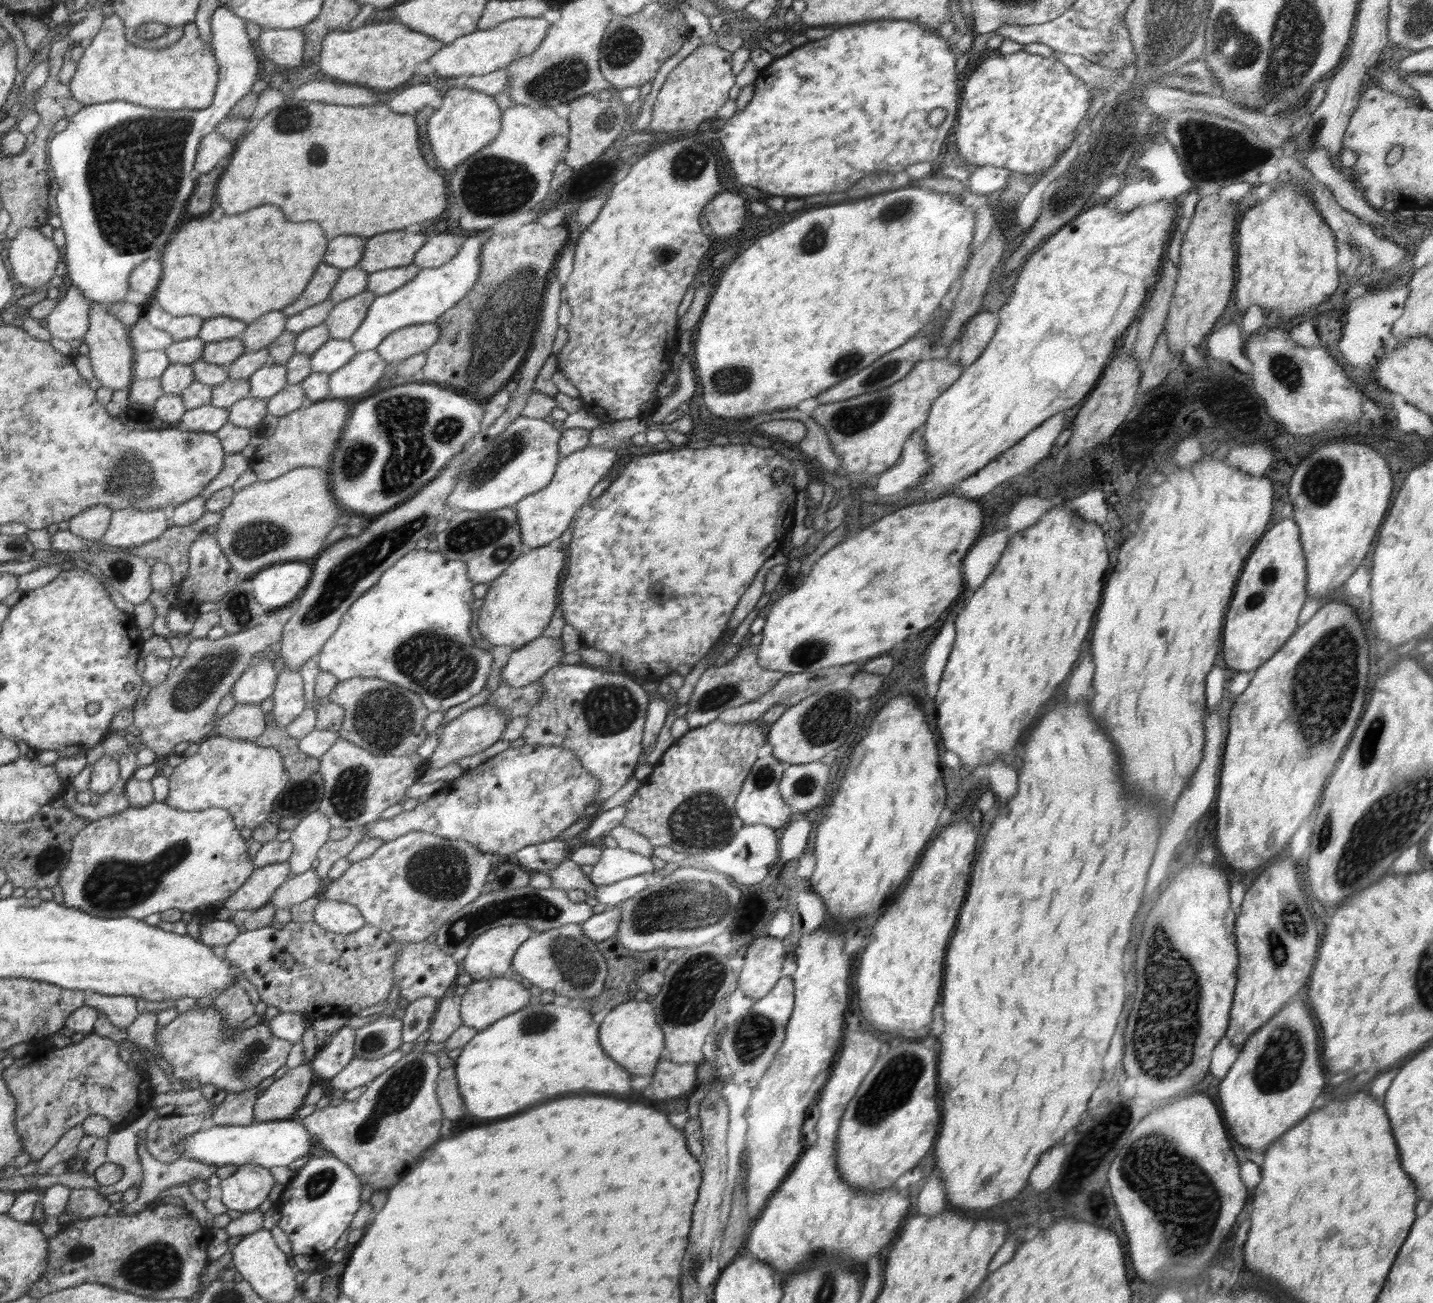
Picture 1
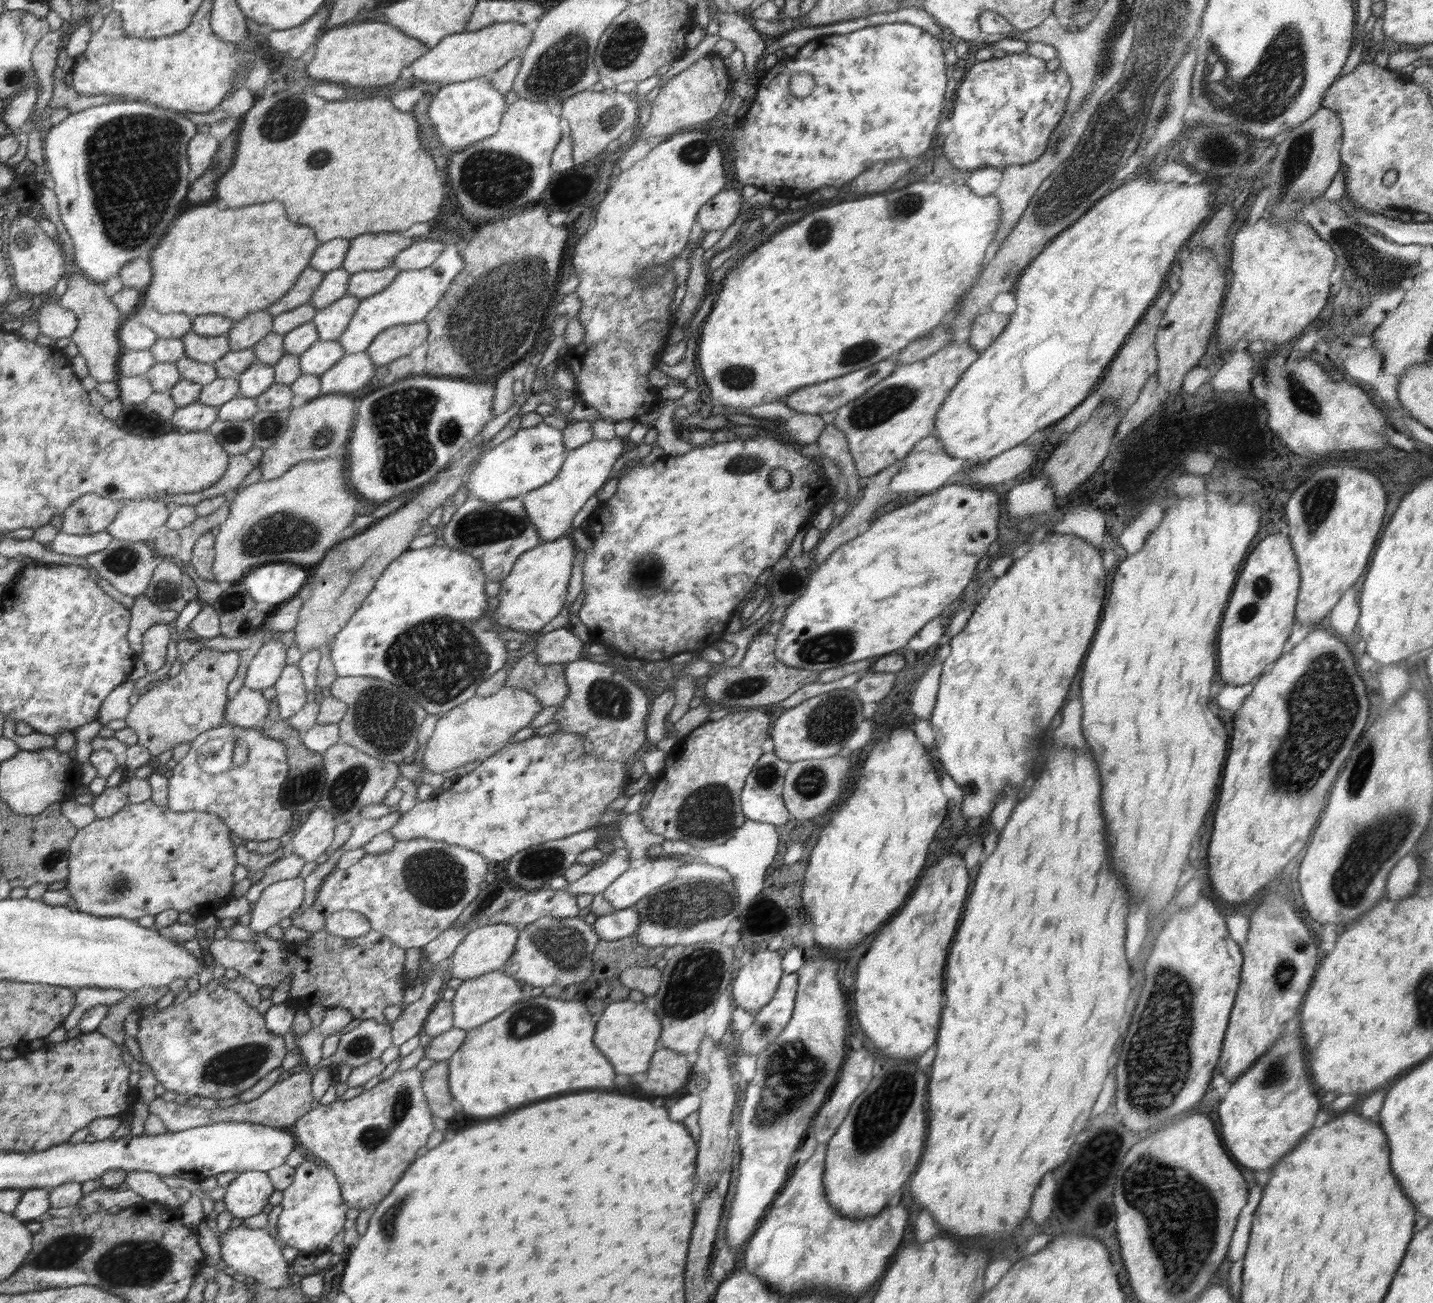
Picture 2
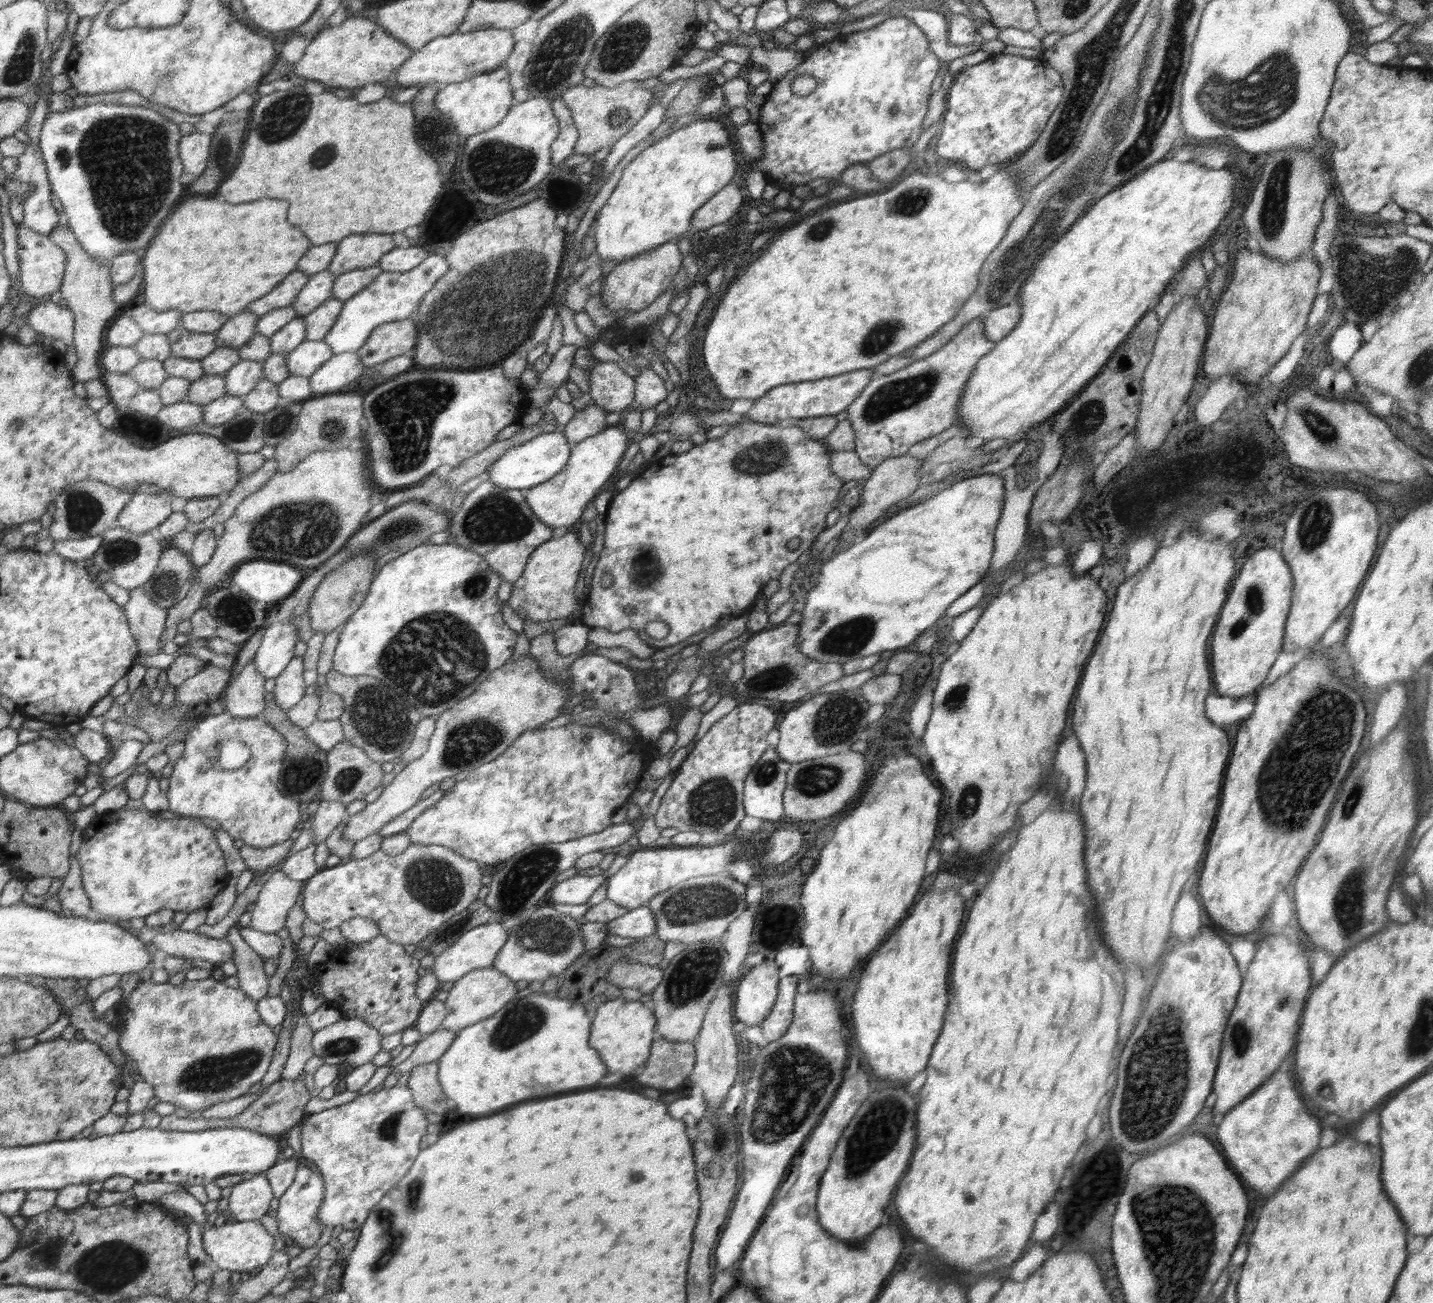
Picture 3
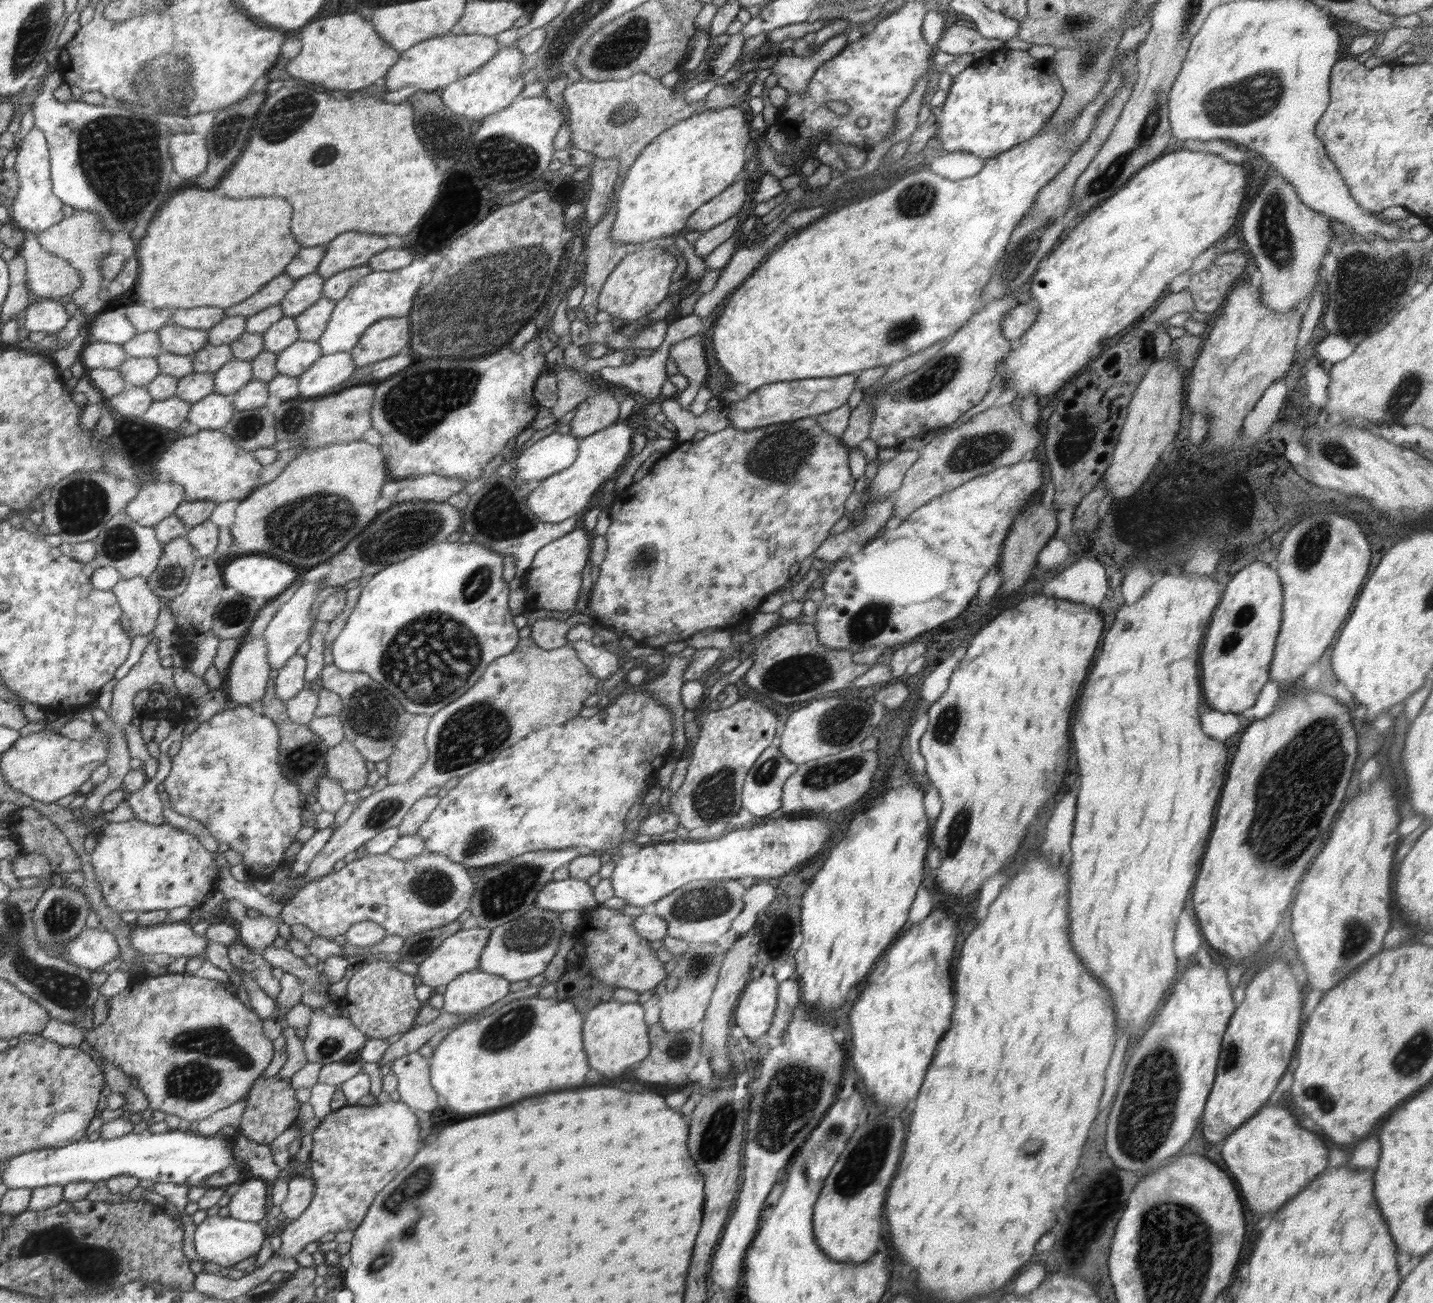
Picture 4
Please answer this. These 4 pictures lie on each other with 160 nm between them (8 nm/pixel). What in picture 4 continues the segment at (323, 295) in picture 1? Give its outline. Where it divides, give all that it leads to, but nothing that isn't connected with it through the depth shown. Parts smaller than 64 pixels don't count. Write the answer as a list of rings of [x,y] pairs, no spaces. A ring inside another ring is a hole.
[[[286,272],[264,285],[254,296],[248,297],[246,301],[239,302],[224,309],[226,317],[252,316],[265,308],[278,305],[280,301],[294,288],[296,278],[292,278]]]

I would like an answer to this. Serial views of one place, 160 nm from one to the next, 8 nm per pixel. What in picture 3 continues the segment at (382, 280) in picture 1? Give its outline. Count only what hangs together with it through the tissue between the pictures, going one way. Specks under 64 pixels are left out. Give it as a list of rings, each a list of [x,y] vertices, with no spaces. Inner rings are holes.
[[[374,265],[341,274],[335,278],[331,295],[338,300],[347,301],[363,291],[382,271],[382,267]]]

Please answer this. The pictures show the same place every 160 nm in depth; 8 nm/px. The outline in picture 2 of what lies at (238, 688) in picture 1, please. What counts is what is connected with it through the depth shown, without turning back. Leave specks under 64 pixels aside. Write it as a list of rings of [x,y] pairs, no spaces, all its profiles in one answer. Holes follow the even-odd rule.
[[[274,635],[274,639],[266,641],[251,660],[243,686],[261,693],[274,687],[287,665],[286,652],[287,648],[279,640],[278,635]]]

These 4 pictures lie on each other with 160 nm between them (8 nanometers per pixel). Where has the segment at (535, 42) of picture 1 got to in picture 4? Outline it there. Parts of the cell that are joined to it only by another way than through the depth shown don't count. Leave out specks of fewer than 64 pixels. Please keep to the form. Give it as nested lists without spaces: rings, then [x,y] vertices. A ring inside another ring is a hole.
[[[450,32],[428,38],[427,41],[419,42],[418,45],[405,50],[399,56],[398,62],[392,66],[391,70],[388,70],[386,88],[388,91],[398,91],[408,86],[423,92],[442,90],[444,87],[468,77],[468,74],[482,69],[502,48],[495,36],[482,34],[455,35]]]

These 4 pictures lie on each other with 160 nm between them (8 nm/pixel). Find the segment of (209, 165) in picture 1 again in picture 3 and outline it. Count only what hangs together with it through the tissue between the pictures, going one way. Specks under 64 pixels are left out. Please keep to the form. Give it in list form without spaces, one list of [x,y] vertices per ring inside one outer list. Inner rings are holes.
[[[190,134],[180,140],[178,152],[180,162],[184,168],[180,182],[190,184],[202,176],[211,158],[211,136],[210,134]]]

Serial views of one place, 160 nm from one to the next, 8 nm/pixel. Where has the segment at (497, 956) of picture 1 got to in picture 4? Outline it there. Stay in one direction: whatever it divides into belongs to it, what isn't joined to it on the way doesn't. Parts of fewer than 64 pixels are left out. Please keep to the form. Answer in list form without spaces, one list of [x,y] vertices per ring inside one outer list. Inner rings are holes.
[[[472,923],[462,929],[458,929],[454,934],[446,937],[446,940],[434,951],[431,952],[421,963],[419,963],[418,980],[426,986],[436,988],[446,986],[450,981],[454,981],[459,974],[467,973],[479,966],[479,958],[490,940],[491,930],[480,928]]]

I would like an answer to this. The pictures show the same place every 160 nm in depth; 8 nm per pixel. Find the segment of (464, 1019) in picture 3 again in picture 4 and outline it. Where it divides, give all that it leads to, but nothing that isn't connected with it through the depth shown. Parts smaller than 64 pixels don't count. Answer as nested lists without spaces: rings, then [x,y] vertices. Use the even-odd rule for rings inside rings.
[[[478,968],[459,974],[446,985],[442,1010],[459,1016],[476,1015],[508,994],[508,979]]]

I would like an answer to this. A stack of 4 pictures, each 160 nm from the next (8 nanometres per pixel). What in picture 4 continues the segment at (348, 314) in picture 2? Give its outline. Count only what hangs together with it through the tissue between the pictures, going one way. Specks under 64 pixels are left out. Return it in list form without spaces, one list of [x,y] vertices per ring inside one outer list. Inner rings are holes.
[[[320,298],[310,309],[295,317],[300,340],[315,341],[320,338],[328,324],[336,301],[329,298]]]

